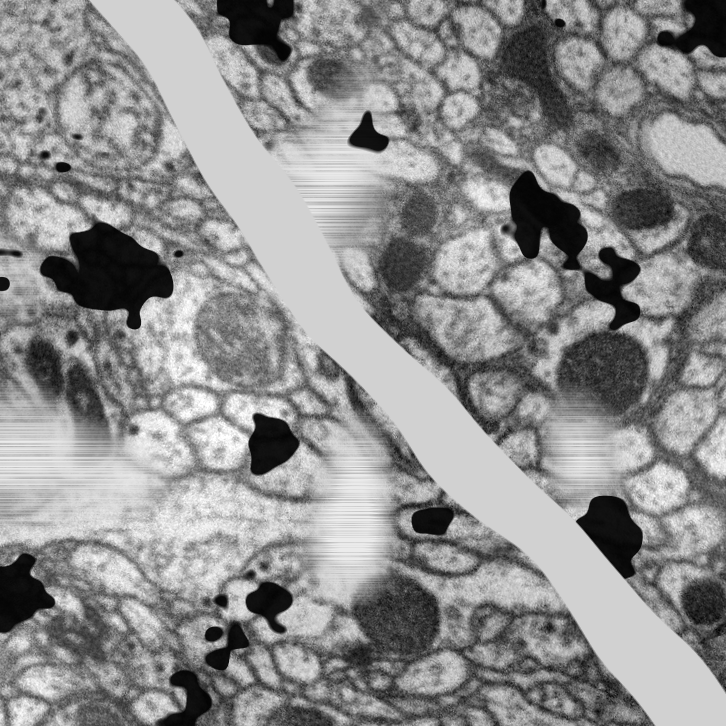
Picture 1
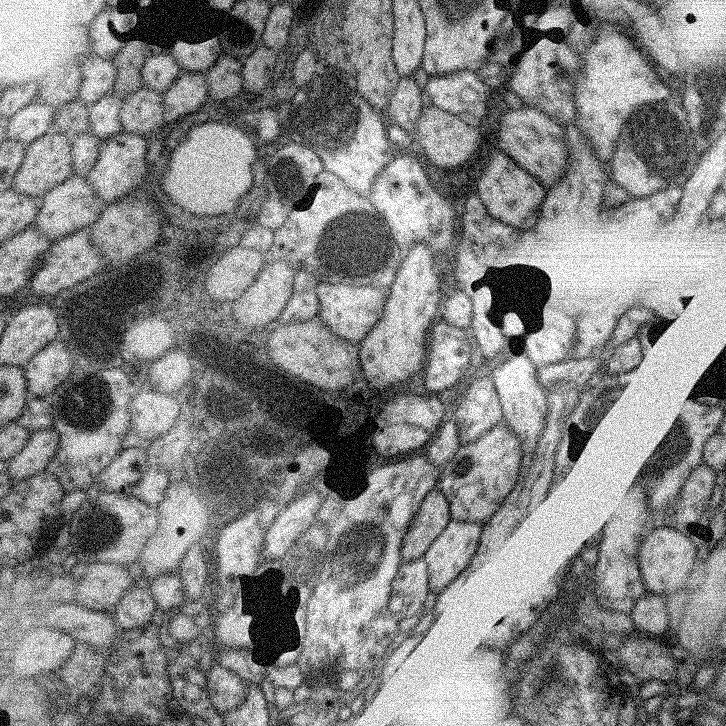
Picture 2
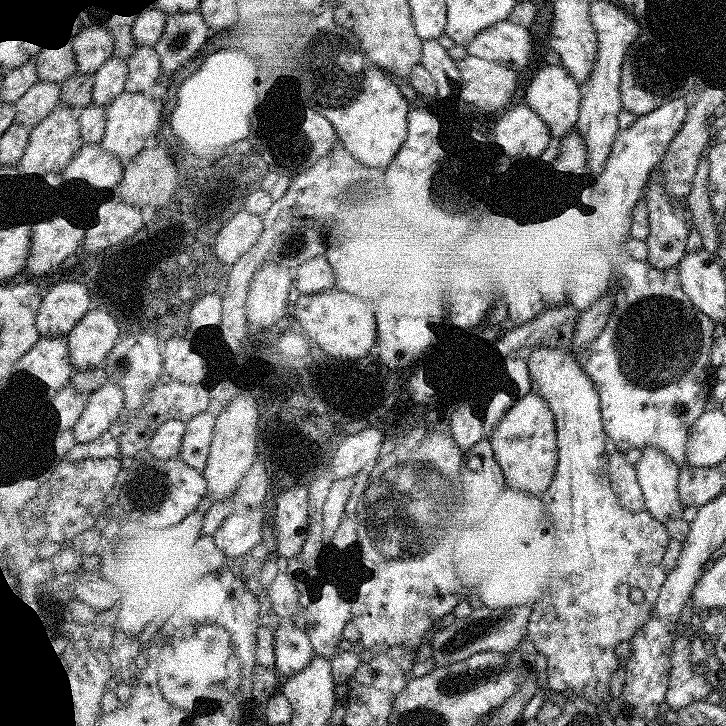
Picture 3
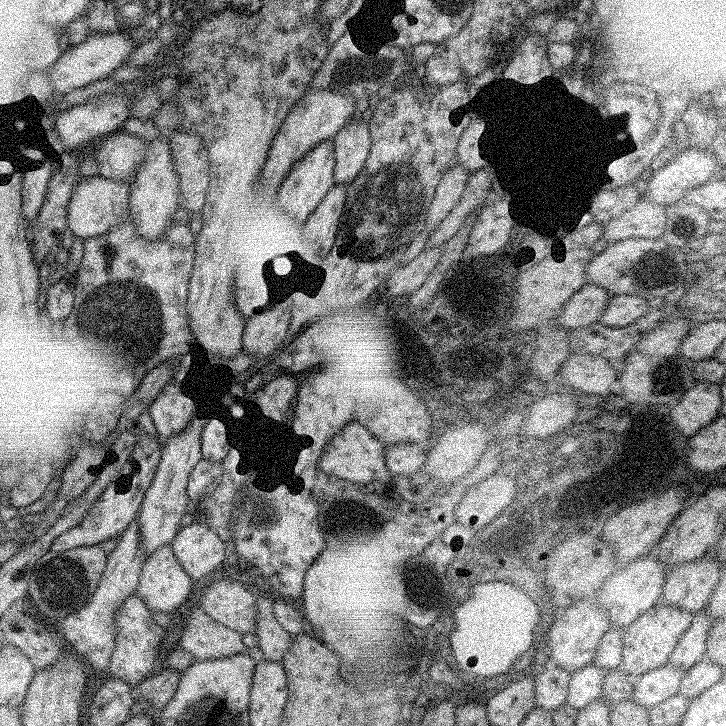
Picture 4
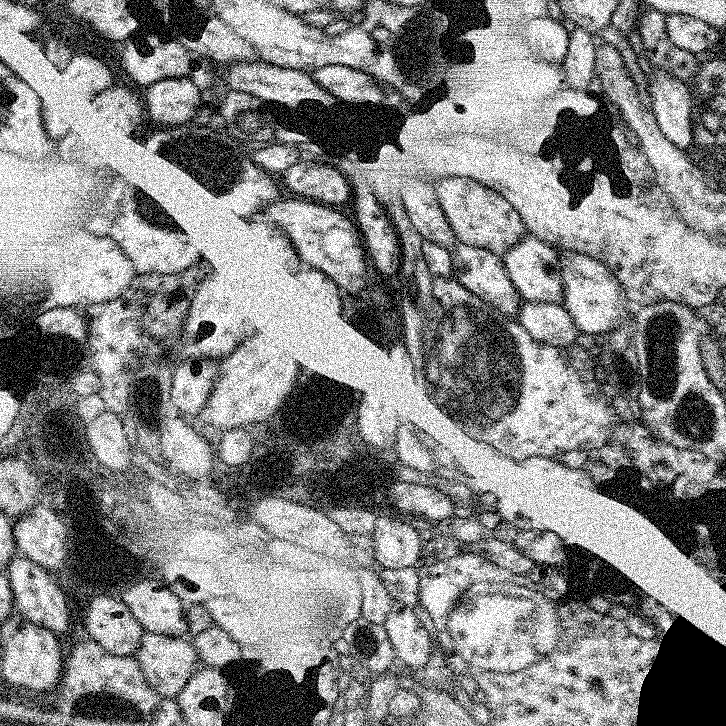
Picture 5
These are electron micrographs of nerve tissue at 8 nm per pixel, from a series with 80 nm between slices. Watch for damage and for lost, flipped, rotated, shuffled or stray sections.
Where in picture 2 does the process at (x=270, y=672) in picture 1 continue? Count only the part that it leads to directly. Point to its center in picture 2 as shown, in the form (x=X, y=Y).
(x=652, y=613)

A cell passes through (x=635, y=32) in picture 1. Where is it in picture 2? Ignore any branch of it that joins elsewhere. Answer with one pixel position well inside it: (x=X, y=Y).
(x=70, y=206)

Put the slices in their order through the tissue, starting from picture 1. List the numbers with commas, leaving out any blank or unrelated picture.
1, 5, 3, 4, 2

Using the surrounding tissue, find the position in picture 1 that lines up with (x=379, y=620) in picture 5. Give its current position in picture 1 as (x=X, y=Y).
(x=261, y=73)

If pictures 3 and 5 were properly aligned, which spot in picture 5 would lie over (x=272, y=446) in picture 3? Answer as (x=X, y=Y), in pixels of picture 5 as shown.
(x=331, y=501)

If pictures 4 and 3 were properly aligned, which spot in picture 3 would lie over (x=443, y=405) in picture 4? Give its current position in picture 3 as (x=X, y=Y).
(x=286, y=331)

